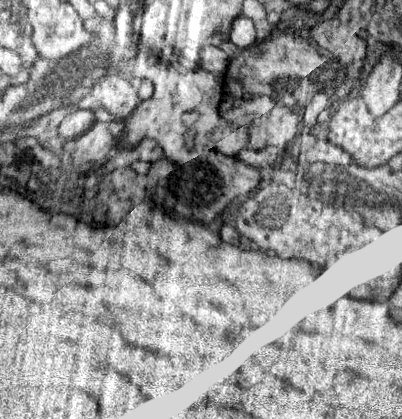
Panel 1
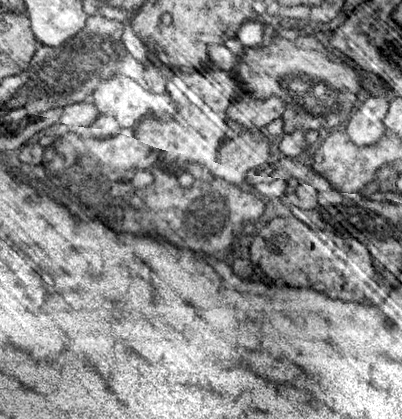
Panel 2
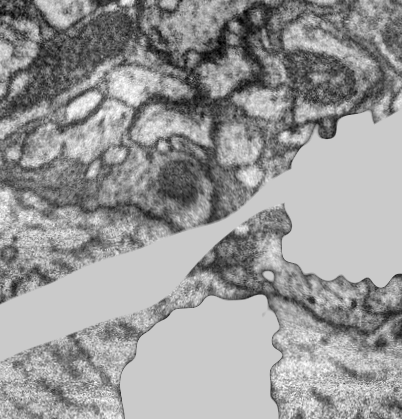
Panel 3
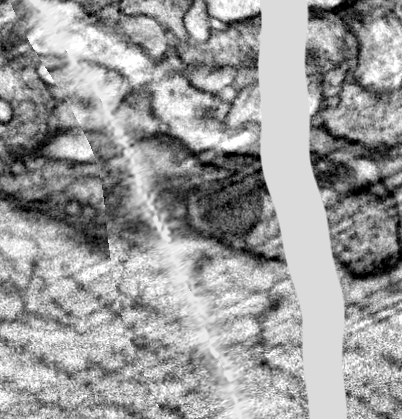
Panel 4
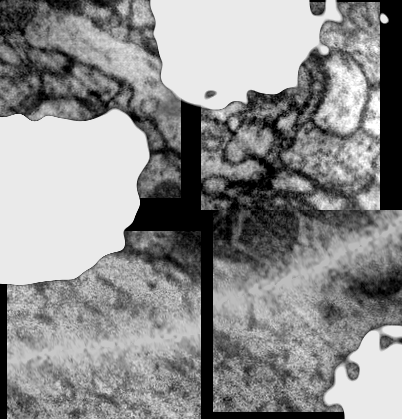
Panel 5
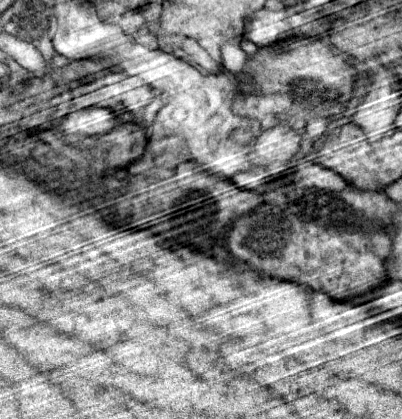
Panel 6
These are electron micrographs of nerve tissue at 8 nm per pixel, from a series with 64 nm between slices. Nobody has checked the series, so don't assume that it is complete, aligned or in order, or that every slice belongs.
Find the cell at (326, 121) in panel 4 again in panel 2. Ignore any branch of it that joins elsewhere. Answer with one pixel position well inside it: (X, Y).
(349, 168)

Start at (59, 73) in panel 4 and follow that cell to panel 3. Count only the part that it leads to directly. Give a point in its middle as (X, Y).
(138, 86)

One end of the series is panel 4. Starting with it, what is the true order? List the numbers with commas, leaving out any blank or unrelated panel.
4, 5, 6, 1, 2, 3

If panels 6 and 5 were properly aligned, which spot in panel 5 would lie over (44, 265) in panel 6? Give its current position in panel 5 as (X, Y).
(42, 289)

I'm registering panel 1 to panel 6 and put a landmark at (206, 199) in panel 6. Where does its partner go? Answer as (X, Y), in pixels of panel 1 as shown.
(210, 172)

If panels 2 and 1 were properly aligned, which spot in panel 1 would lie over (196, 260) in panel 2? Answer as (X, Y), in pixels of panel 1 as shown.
(184, 227)

